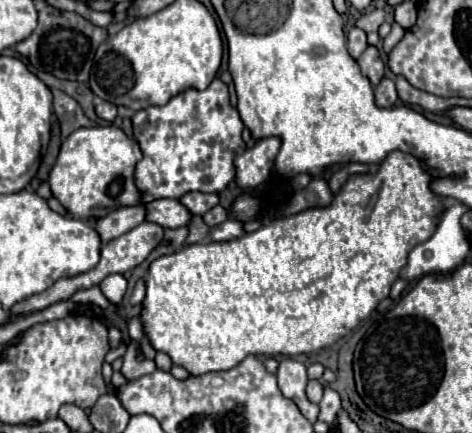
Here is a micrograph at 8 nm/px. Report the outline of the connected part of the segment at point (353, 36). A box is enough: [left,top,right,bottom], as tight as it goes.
[348,27,368,59]

